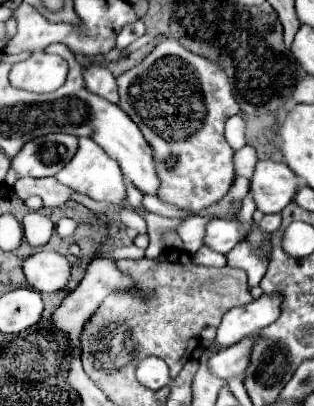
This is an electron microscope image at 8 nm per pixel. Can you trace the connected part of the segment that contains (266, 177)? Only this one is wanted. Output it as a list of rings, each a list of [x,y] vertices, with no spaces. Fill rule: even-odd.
[[[260,160],[250,178],[250,194],[262,214],[276,214],[292,202],[298,184],[298,176],[284,162]]]

